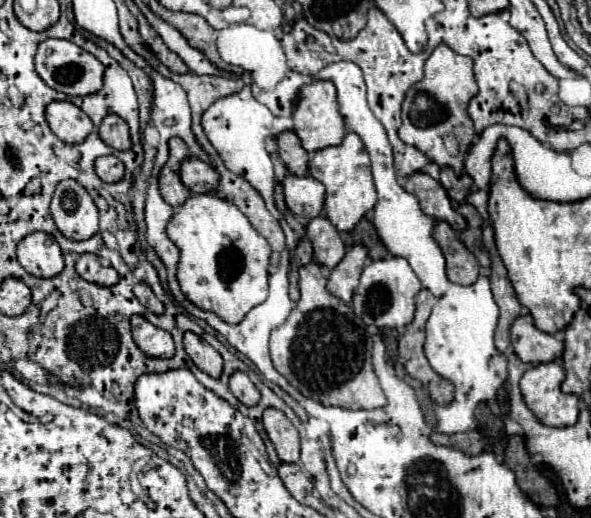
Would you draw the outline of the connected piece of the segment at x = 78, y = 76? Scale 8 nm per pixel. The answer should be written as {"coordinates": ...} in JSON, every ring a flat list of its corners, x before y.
{"coordinates":[[49,38,39,44,37,56,35,56,35,70,43,78,43,82,55,88,57,92,63,92,69,96,87,96,87,94,95,94,101,90,105,66,93,54,85,52,81,46,69,40]]}

